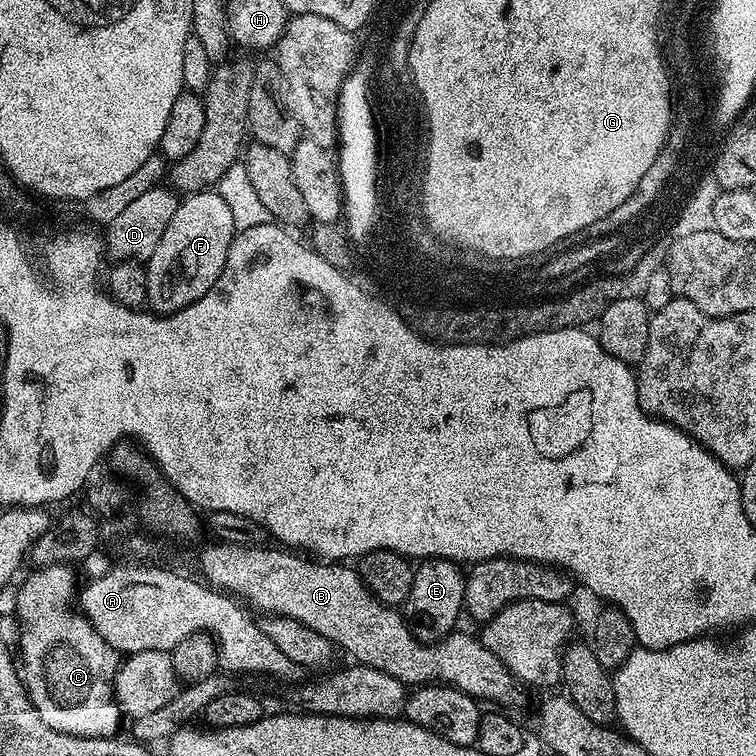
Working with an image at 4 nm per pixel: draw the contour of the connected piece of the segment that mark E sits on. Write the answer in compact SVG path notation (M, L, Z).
M425 560L415 565L410 594L402 612L409 625L415 629L416 639L424 644L437 644L459 625L456 623L460 620L460 612L462 616L465 611L465 579L465 569L454 560Z

